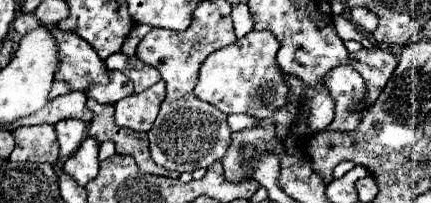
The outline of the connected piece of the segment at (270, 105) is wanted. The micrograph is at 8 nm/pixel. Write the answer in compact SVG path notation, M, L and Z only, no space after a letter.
M251 31L249 35L237 39L237 43L227 45L205 59L199 71L195 95L227 115L245 113L255 119L271 117L275 109L281 109L281 105L287 103L289 93L283 73L277 67L277 51L279 41L271 31Z

